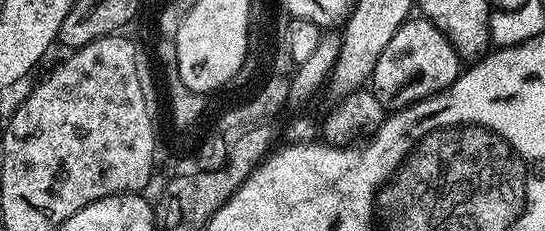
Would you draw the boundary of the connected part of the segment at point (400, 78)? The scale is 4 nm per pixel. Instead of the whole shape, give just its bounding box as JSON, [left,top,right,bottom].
[370,16,462,112]

